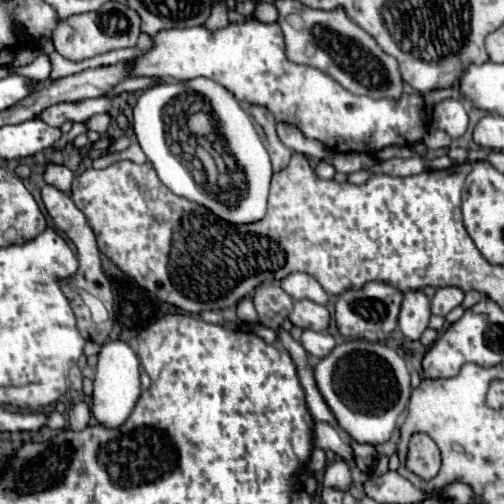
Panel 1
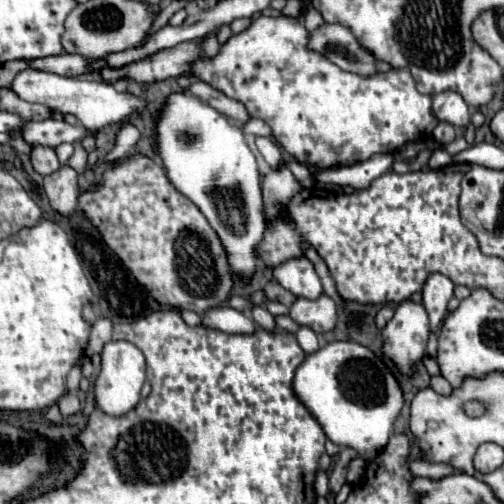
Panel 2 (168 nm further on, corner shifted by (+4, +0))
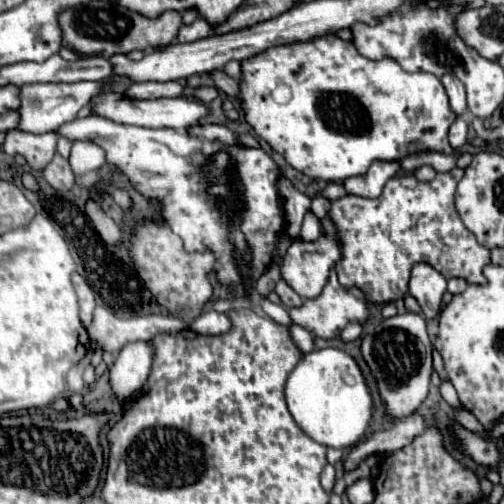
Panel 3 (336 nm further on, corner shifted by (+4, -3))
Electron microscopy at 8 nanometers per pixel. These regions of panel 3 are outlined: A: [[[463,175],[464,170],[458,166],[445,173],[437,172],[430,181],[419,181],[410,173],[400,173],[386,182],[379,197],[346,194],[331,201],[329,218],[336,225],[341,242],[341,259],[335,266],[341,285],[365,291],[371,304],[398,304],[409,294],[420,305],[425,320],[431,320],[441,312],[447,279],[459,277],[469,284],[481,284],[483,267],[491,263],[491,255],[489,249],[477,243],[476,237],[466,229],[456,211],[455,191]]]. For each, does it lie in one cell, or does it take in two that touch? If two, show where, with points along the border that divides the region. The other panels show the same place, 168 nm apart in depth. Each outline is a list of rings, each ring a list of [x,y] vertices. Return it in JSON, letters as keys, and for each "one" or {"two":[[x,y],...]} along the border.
{"A":{"two":[[446,279],[431,264],[423,261],[416,262],[409,270],[407,280],[408,293]]}}

